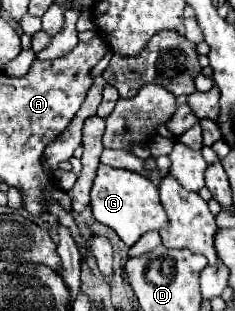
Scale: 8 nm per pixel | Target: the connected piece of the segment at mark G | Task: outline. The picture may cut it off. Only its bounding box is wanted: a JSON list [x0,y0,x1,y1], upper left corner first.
[91,165,167,245]

